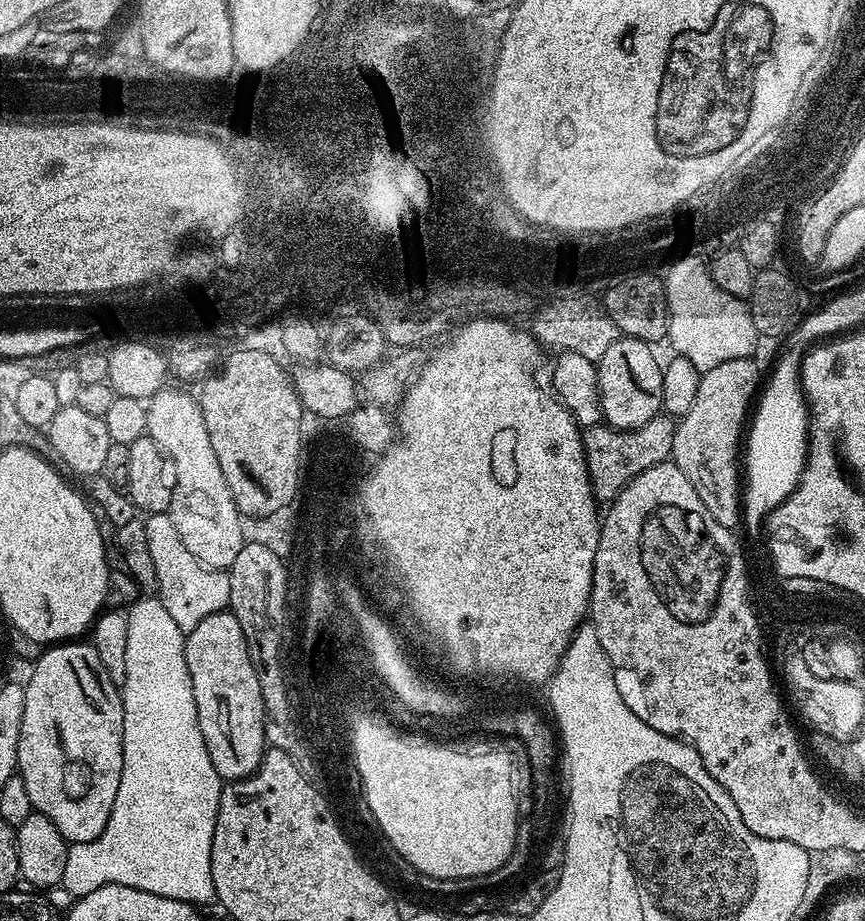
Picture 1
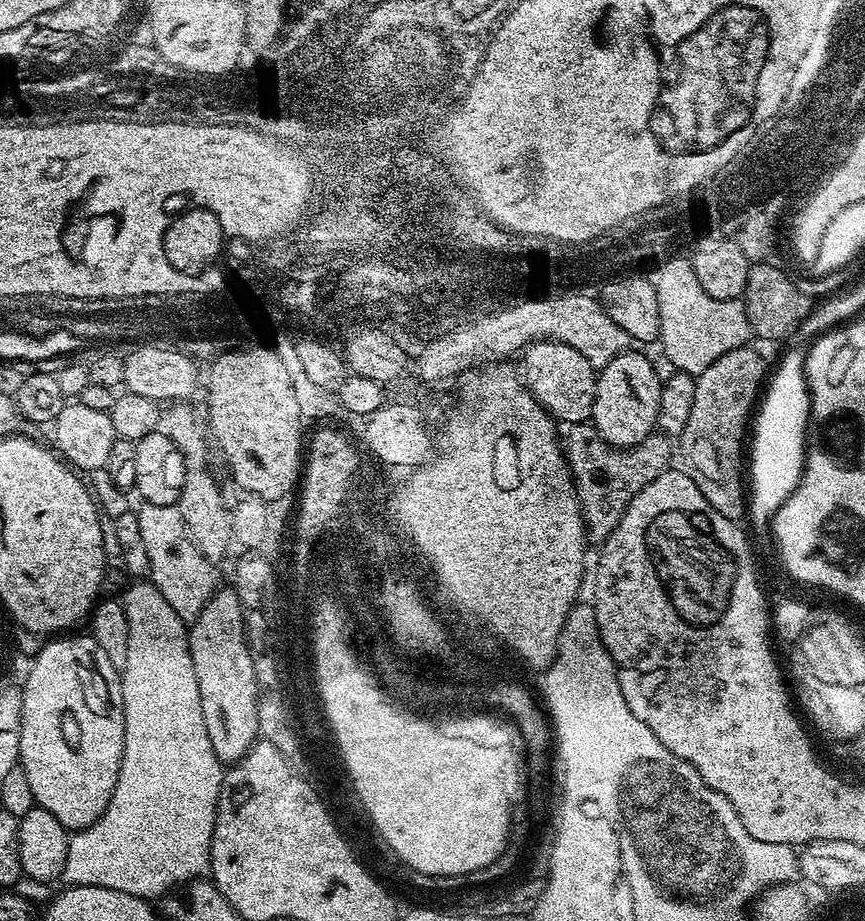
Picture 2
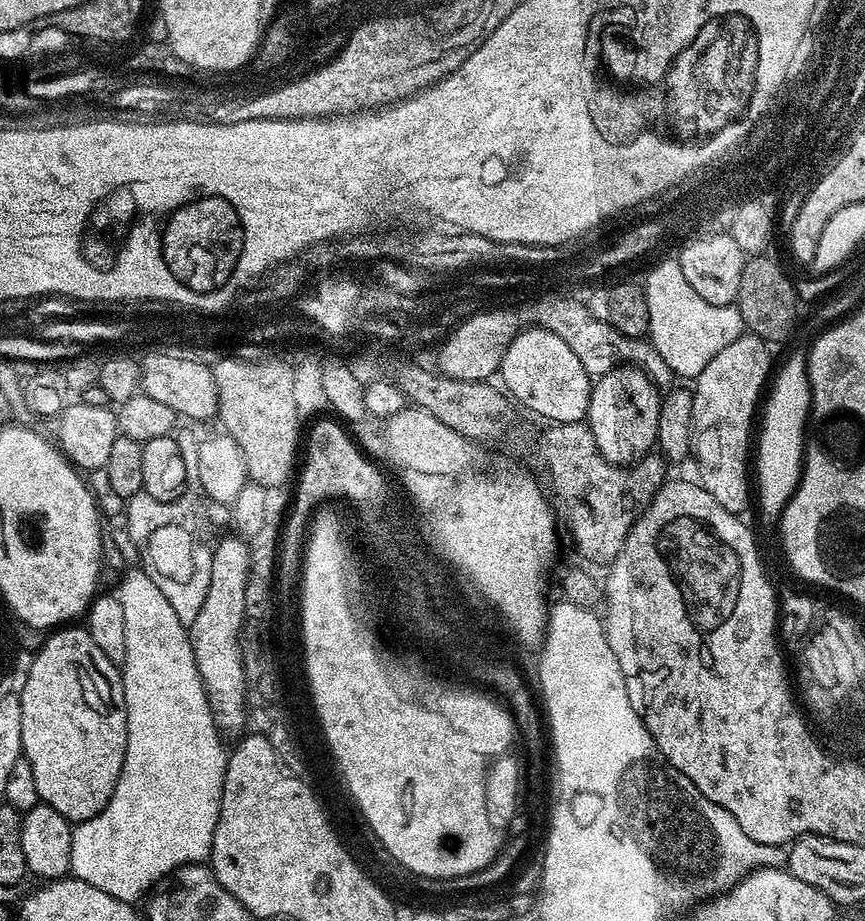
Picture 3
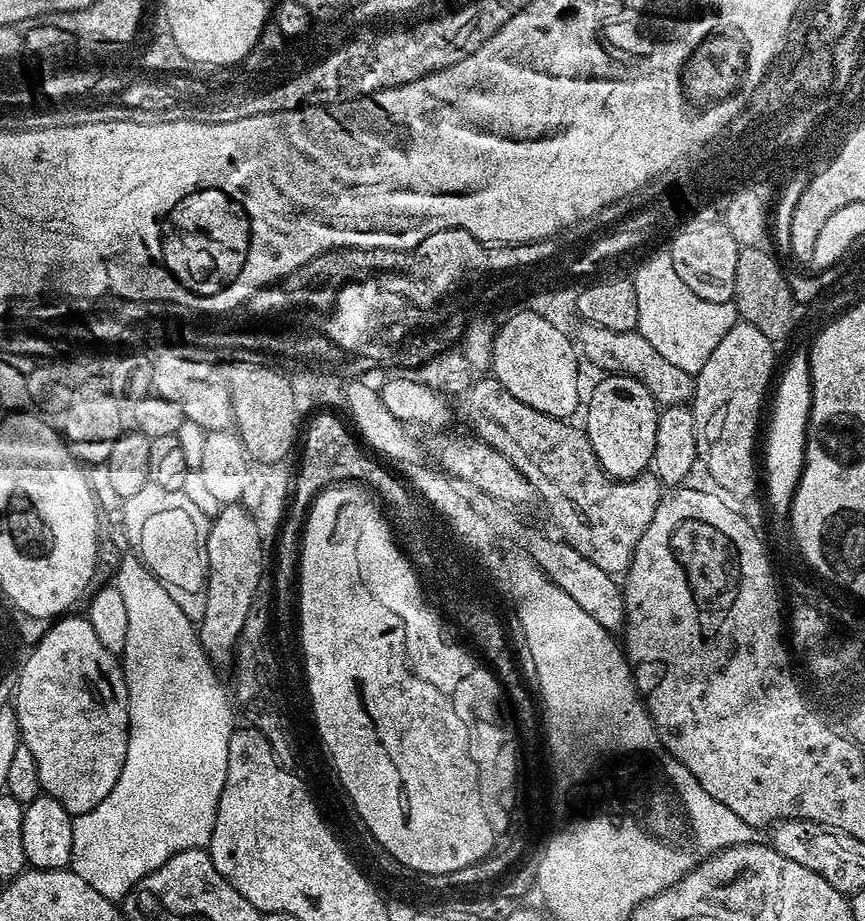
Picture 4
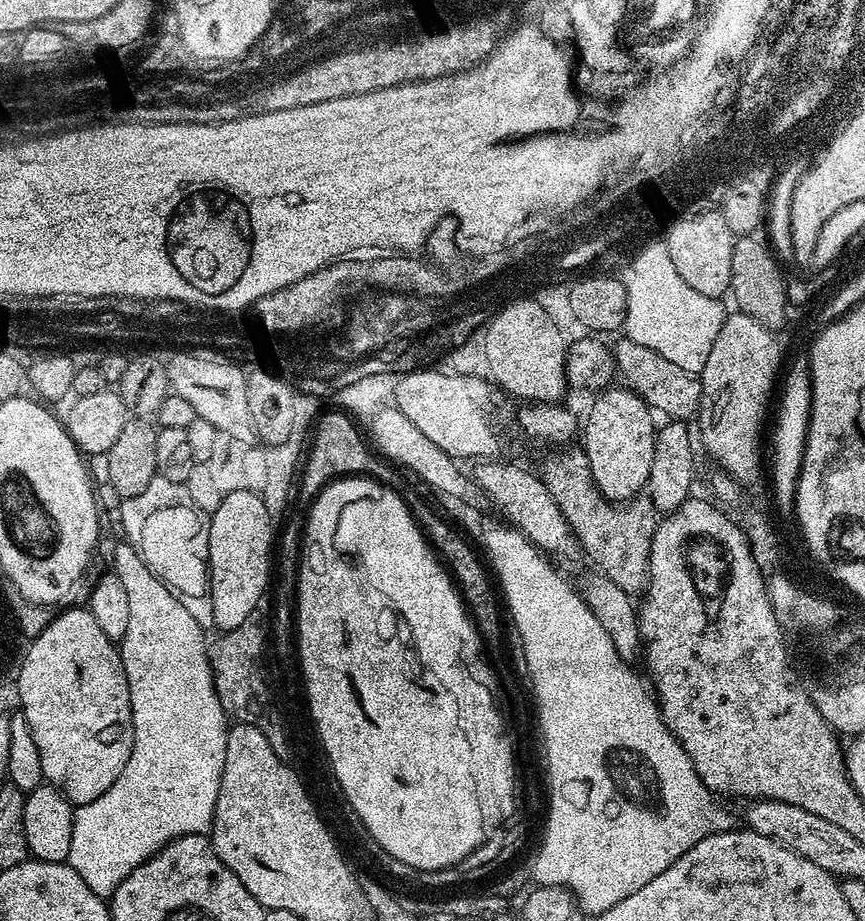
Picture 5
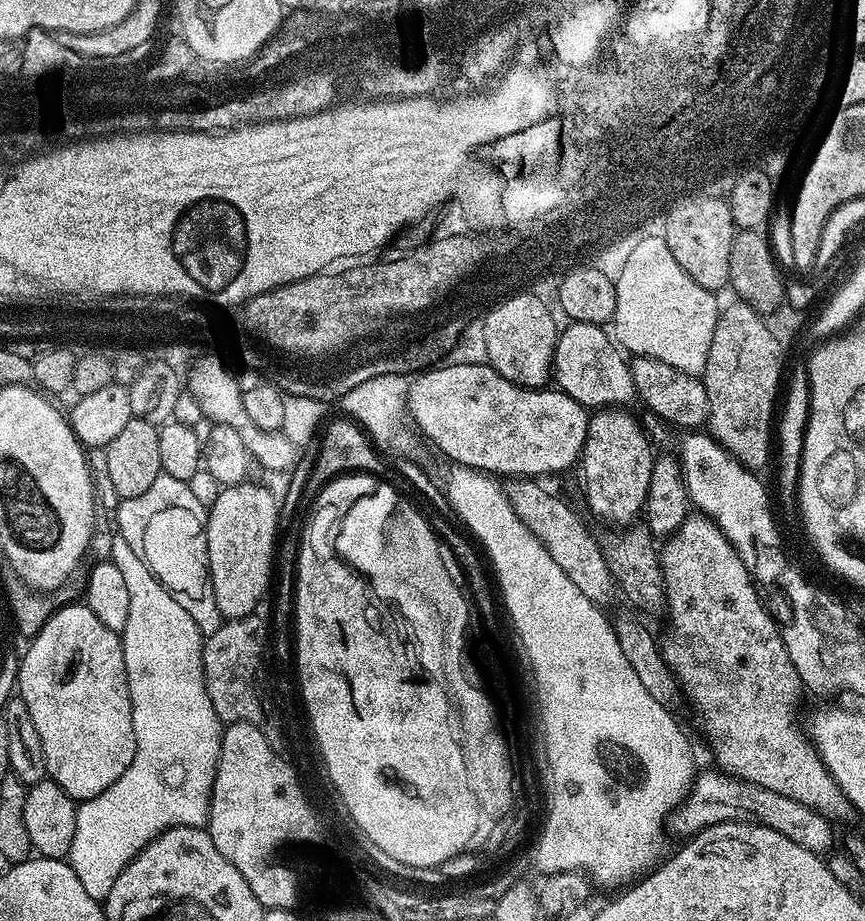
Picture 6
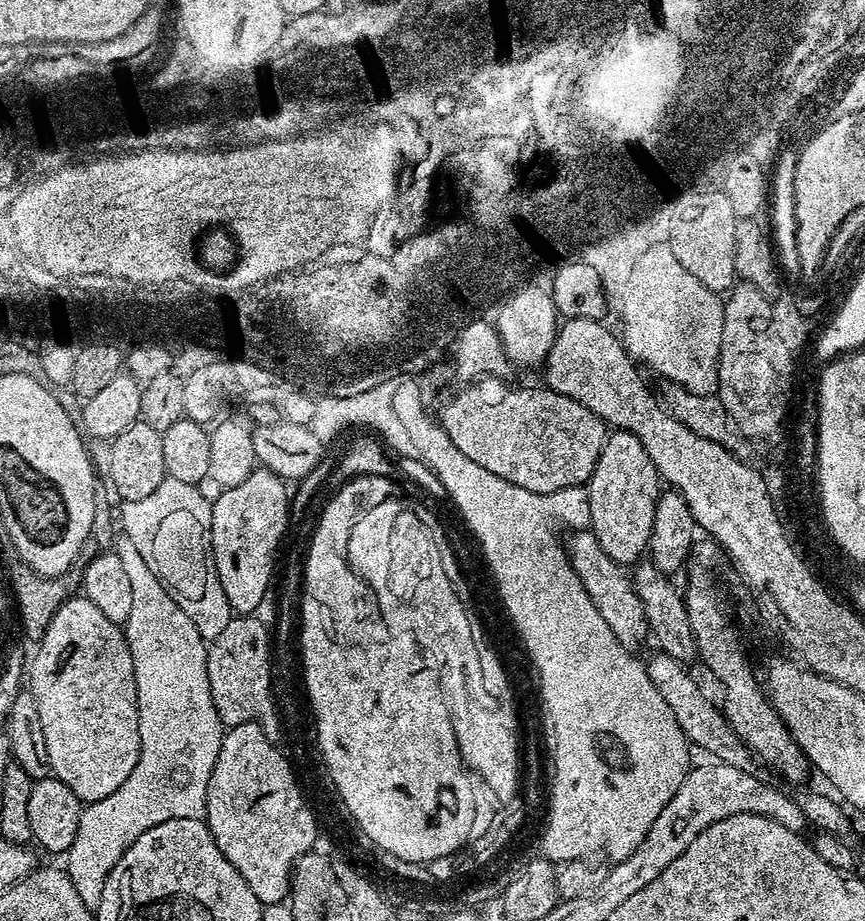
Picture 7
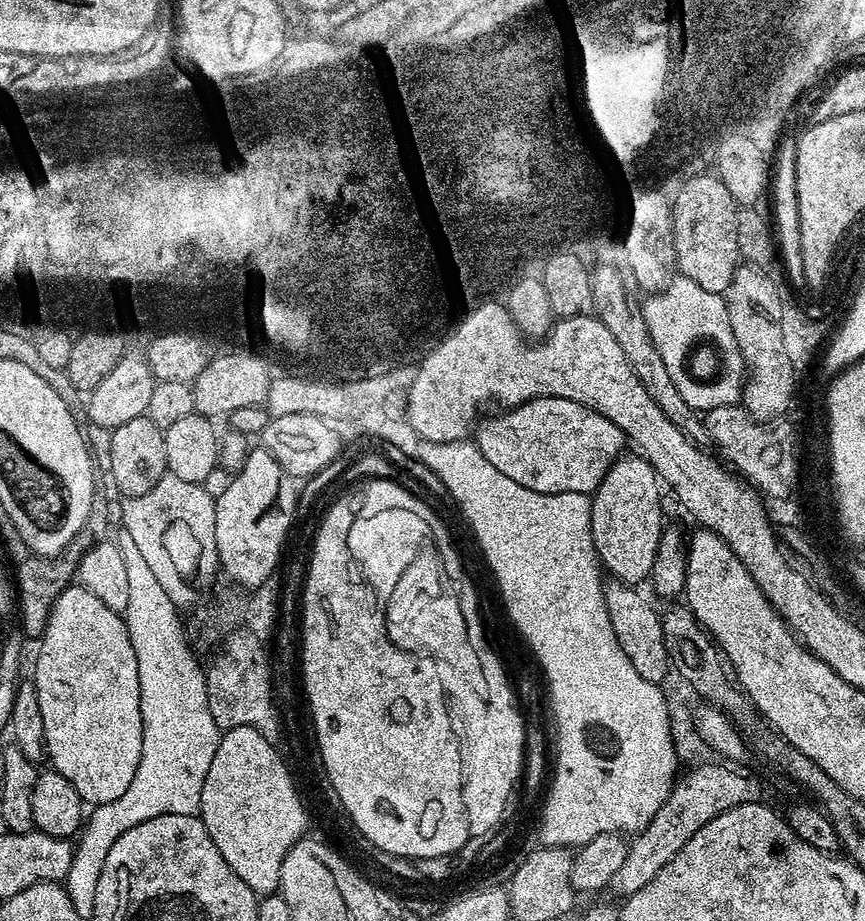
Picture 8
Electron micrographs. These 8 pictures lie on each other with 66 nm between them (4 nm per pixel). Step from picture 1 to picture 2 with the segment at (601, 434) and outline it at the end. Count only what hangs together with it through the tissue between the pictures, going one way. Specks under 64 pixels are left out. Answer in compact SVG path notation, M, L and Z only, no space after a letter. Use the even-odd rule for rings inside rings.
M591 422L569 424L566 431L568 431L568 437L563 437L562 447L568 462L568 468L572 471L572 478L576 486L576 497L580 499L580 512L584 515L586 536L589 541L603 542L618 526L622 514L628 509L628 503L646 485L654 482L654 478L658 478L658 474L669 471L671 464L668 463L672 460L672 452L674 456L674 444L669 437L663 434L653 434L632 447L616 447L613 444L607 444Z

